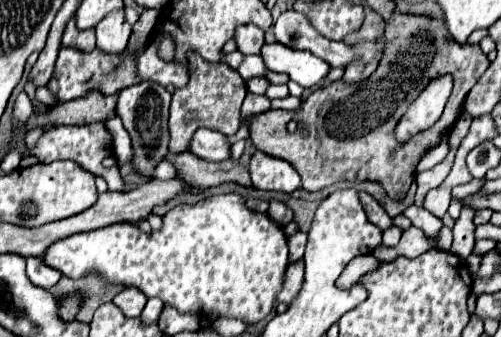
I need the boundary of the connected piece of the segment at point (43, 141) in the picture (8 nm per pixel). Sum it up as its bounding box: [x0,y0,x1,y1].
[30,121,124,191]

